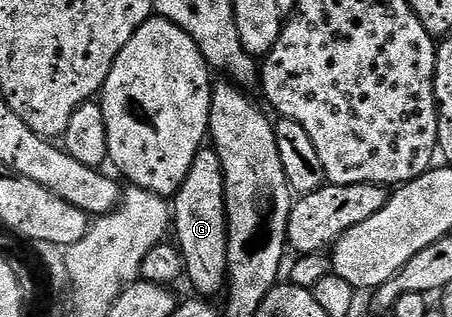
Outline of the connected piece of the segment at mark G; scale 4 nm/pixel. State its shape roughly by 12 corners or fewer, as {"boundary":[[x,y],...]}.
{"boundary":[[200,149],[170,208],[197,297],[225,291],[222,162]]}

